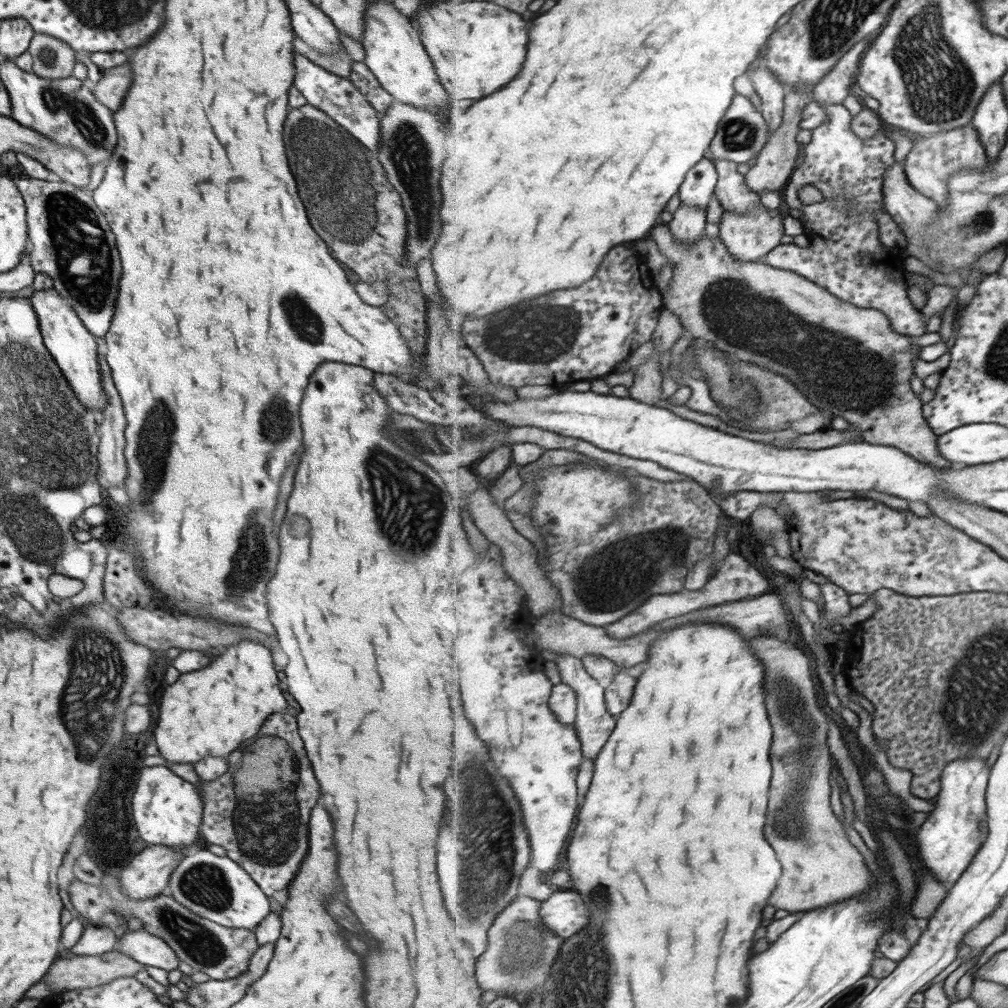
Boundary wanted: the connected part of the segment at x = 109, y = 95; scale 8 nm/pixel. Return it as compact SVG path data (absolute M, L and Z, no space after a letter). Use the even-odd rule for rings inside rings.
M125 62L122 65L104 69L97 84L90 84L95 98L112 113L119 110L129 84L131 84L132 68Z

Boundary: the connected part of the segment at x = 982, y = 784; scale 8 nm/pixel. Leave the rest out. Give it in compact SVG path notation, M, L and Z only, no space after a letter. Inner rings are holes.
M959 758L947 765L943 772L943 790L934 800L936 807L920 825L916 836L921 859L941 883L957 883L982 848L981 822L988 815L986 794L991 770L987 760Z

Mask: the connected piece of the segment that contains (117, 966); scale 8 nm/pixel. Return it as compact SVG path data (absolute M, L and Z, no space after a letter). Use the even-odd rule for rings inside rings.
M113 950L93 956L58 957L49 965L47 972L42 976L42 980L46 982L48 988L55 994L62 991L103 986L120 976L133 977L139 970L143 969L144 964L135 962L135 959L131 958L129 955Z

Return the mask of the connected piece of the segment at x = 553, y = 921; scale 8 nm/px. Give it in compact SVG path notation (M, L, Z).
M561 890L542 902L540 915L559 937L569 939L591 922L591 910L575 890Z

